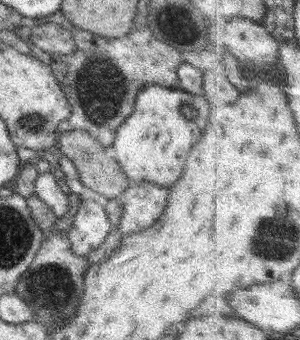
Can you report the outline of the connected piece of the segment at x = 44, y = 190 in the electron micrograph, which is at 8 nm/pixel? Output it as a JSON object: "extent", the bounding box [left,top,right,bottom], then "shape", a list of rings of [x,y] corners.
{"extent":[34,169,70,219],"shape":[[[42,169],[36,177],[34,192],[35,196],[44,201],[59,219],[68,213],[70,201],[59,187],[54,175],[47,169]]]}

